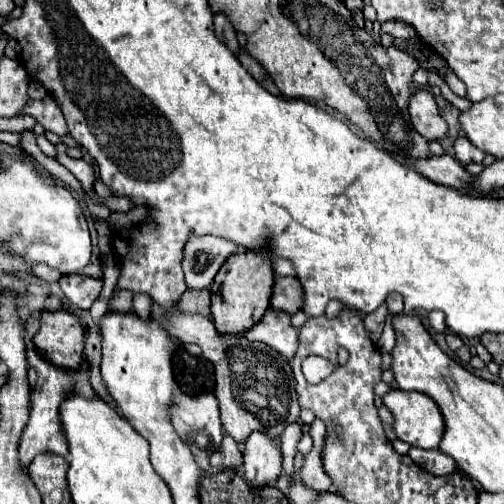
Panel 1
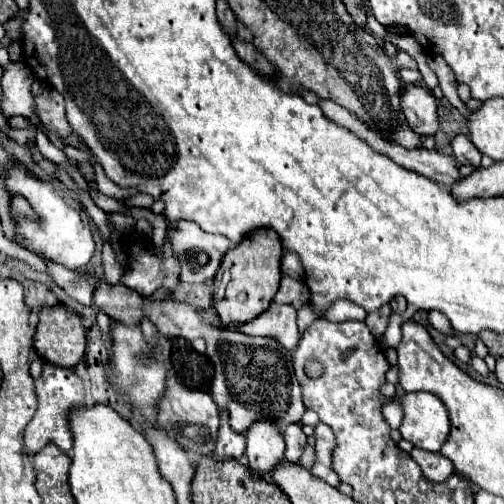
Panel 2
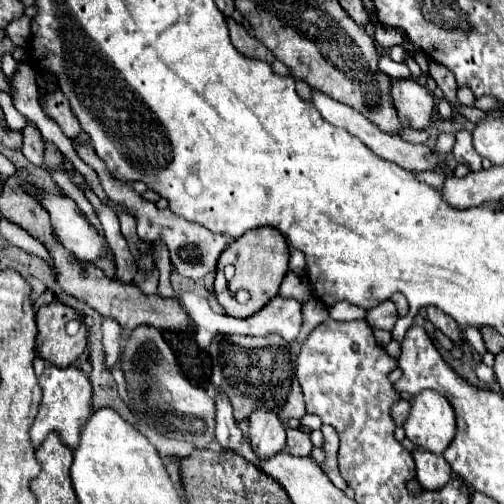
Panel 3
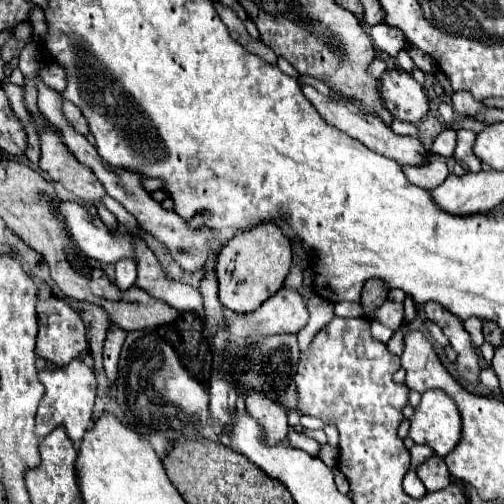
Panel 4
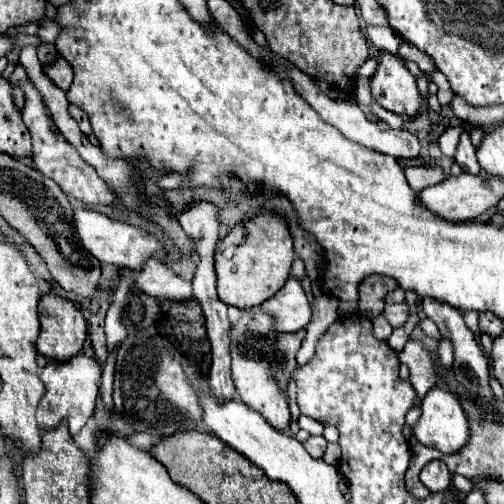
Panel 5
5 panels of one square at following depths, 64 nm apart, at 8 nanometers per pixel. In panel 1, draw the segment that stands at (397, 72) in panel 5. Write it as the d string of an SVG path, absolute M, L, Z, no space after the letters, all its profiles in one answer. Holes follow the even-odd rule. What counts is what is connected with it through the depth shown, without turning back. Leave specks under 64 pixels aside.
M418 90L410 98L410 116L412 126L428 140L440 140L448 134L448 124L440 116L438 104L428 90Z

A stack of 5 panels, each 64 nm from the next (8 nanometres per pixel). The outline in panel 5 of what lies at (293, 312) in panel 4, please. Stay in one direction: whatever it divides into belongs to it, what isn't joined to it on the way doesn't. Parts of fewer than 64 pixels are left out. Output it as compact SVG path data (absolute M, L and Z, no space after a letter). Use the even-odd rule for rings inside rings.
M292 276L278 290L278 294L260 306L260 310L274 318L276 332L298 332L300 328L306 328L312 318L310 302L300 286L300 280Z

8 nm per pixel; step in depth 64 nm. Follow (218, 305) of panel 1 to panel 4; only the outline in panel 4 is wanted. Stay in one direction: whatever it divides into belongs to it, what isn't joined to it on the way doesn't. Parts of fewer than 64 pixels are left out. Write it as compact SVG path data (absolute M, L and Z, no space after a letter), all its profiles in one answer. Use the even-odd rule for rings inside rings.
M260 224L248 232L236 234L218 256L216 276L218 276L218 298L234 312L246 314L262 306L264 300L274 296L288 276L292 266L292 242L274 224Z

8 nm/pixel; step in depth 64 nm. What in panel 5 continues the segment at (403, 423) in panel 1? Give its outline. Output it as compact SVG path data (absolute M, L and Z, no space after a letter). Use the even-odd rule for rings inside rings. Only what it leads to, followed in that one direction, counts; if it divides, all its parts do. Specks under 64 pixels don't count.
M430 388L428 394L422 400L422 414L418 422L412 426L412 436L426 446L438 448L442 454L454 454L458 448L462 448L464 440L468 440L468 418L464 416L464 410L460 408L458 398L442 388Z

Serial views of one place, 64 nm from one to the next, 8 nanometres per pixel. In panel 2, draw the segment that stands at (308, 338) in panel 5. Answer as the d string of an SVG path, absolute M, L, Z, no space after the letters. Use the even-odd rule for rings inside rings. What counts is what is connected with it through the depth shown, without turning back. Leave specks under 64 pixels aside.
M302 306L298 310L298 328L300 328L300 332L304 332L314 320L316 320L316 314L312 312L310 306Z

